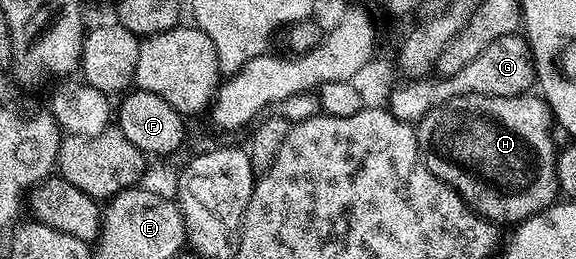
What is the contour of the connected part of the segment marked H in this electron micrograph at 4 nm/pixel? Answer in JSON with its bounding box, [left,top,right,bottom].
[417,93,559,225]

